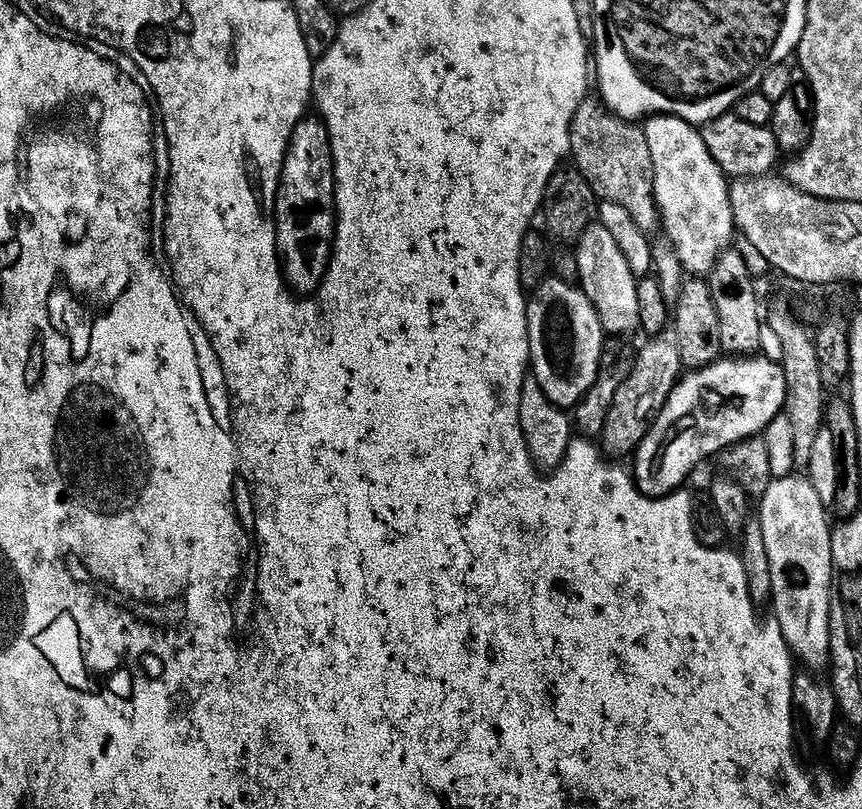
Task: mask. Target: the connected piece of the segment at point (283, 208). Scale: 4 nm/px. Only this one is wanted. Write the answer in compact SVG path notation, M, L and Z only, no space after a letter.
M316 114L305 115L294 130L292 140L288 144L284 169L280 175L280 185L276 191L276 248L280 252L280 263L284 269L284 278L288 282L288 287L296 294L315 294L320 289L321 282L324 281L324 275L328 272L328 261L332 258L332 244L336 241L336 202L338 199L338 164L337 161L332 161L332 156L334 156L334 149L330 146L330 134L326 130L324 121Z

